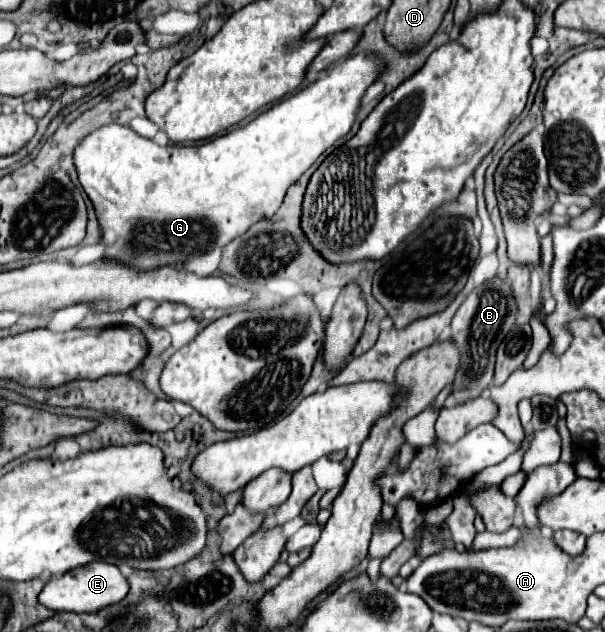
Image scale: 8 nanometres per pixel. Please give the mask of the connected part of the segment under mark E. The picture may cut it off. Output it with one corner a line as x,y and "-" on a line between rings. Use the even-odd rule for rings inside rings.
90,562
82,568
72,568
66,574
52,578
42,588
38,600
54,612
96,612
112,602
120,602
128,594
128,582
120,570
106,562

